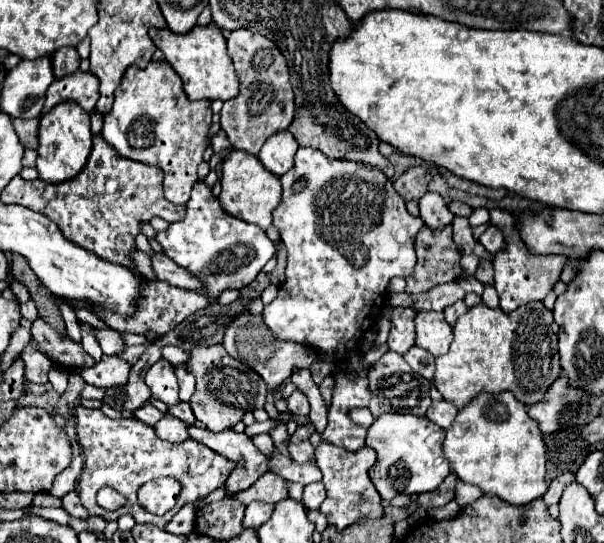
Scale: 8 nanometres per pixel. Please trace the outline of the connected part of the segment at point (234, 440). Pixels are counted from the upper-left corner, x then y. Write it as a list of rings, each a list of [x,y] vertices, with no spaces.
[[[192,425],[192,427],[188,427],[188,435],[192,439],[204,443],[206,447],[214,449],[216,453],[222,453],[222,457],[240,461],[240,465],[236,467],[236,473],[230,473],[230,477],[226,481],[228,495],[248,489],[250,485],[256,483],[256,479],[260,475],[264,475],[268,471],[268,457],[262,455],[252,445],[248,435],[236,433],[232,427],[228,427],[220,433],[214,433],[210,429],[200,429],[200,427]]]

